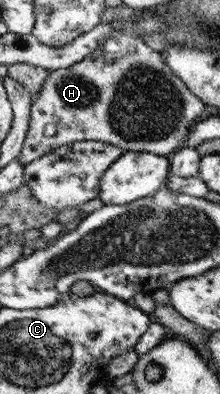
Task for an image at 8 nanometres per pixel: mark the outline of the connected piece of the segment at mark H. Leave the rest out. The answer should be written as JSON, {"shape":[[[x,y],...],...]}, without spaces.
{"shape":[[[120,33],[120,38],[105,39],[102,44],[96,47],[96,50],[90,52],[88,58],[80,60],[69,66],[68,68],[51,70],[46,75],[41,89],[37,92],[37,95],[31,101],[29,106],[29,119],[27,122],[27,131],[20,149],[17,154],[19,163],[27,165],[29,162],[36,160],[39,156],[52,152],[55,148],[64,144],[70,144],[71,142],[78,142],[80,140],[97,140],[100,142],[107,142],[113,144],[123,151],[146,151],[158,156],[169,157],[176,149],[179,148],[180,142],[184,140],[187,134],[187,128],[190,124],[200,121],[202,118],[202,110],[204,110],[203,102],[194,94],[192,94],[183,82],[165,65],[163,56],[151,50],[141,38],[123,37]]]}

